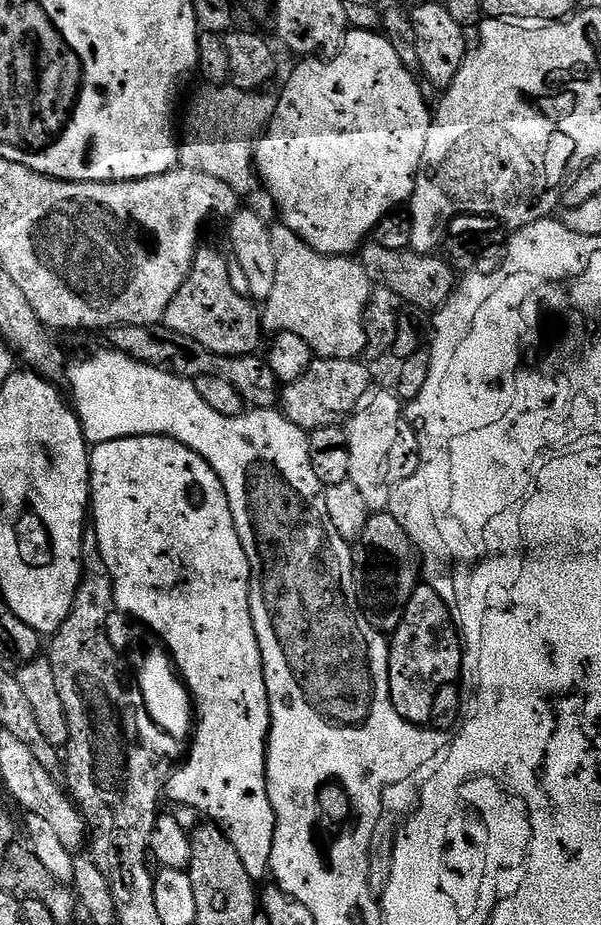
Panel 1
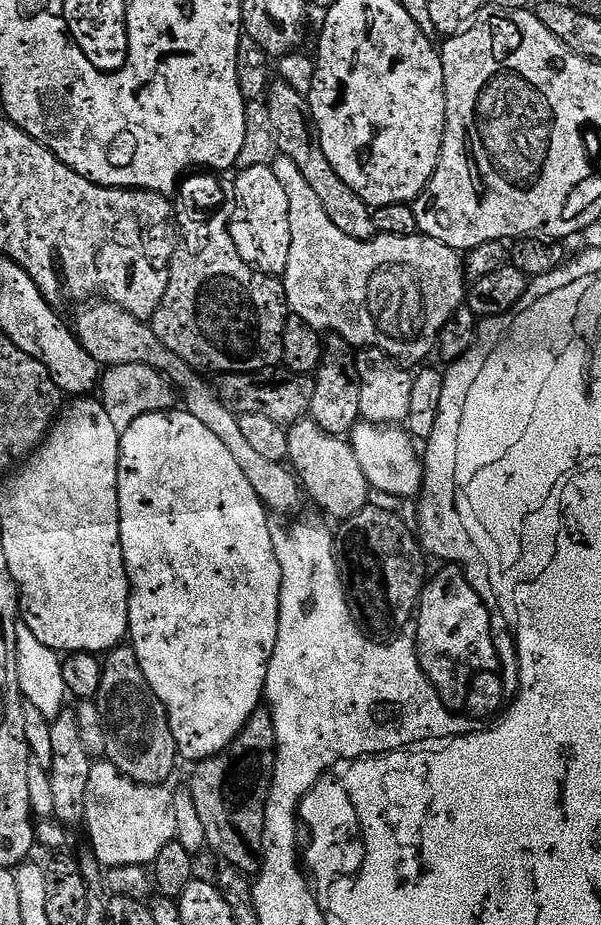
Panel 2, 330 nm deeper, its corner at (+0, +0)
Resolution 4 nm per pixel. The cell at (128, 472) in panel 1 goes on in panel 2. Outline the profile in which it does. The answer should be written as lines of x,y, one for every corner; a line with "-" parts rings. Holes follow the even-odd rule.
161,410
159,412
145,412
144,415
139,416
134,422
130,422
127,428
123,429
120,434
120,461
118,462
118,510
120,511
120,545
124,554
124,564
128,570
128,581
130,587
130,595
128,597
128,636
130,637
130,647
137,656
137,662
140,664
142,674
146,674
146,682
150,686
150,690
162,702
162,706
168,715
170,722
170,730
174,734
174,742
176,743
176,751
181,757
184,756
191,762
199,762
202,760
209,760
211,756
217,756
219,752
223,752
233,740
239,736
240,732
248,725
248,720
252,713
257,708
261,707
262,697
264,694
264,683
266,682
267,667
260,666
260,668
251,668
248,665
248,631
252,628
252,620
256,620
264,611
267,610
268,604
264,601
264,596
258,589
252,585
252,575
259,570
263,564
271,565
274,560
272,550
272,538
274,535
273,529
268,529
268,516
270,517
269,509
266,507
260,495
254,490
254,486
250,486
250,478
246,478
246,474
242,474
242,466
240,465
241,457
235,456
234,453
228,449
228,444
224,441
225,437
219,432
215,432
209,425
198,422
198,418
191,416
187,410
179,410
180,412
167,412

